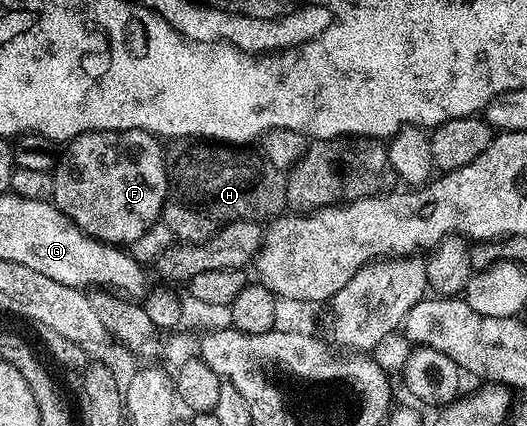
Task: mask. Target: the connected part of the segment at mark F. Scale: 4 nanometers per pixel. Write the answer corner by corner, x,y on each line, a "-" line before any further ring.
88,130
63,147
56,168
51,171
51,201
86,236
110,246
131,247
161,221
164,207
169,201
170,187
164,167
164,152
165,147
156,135
148,134
145,130

